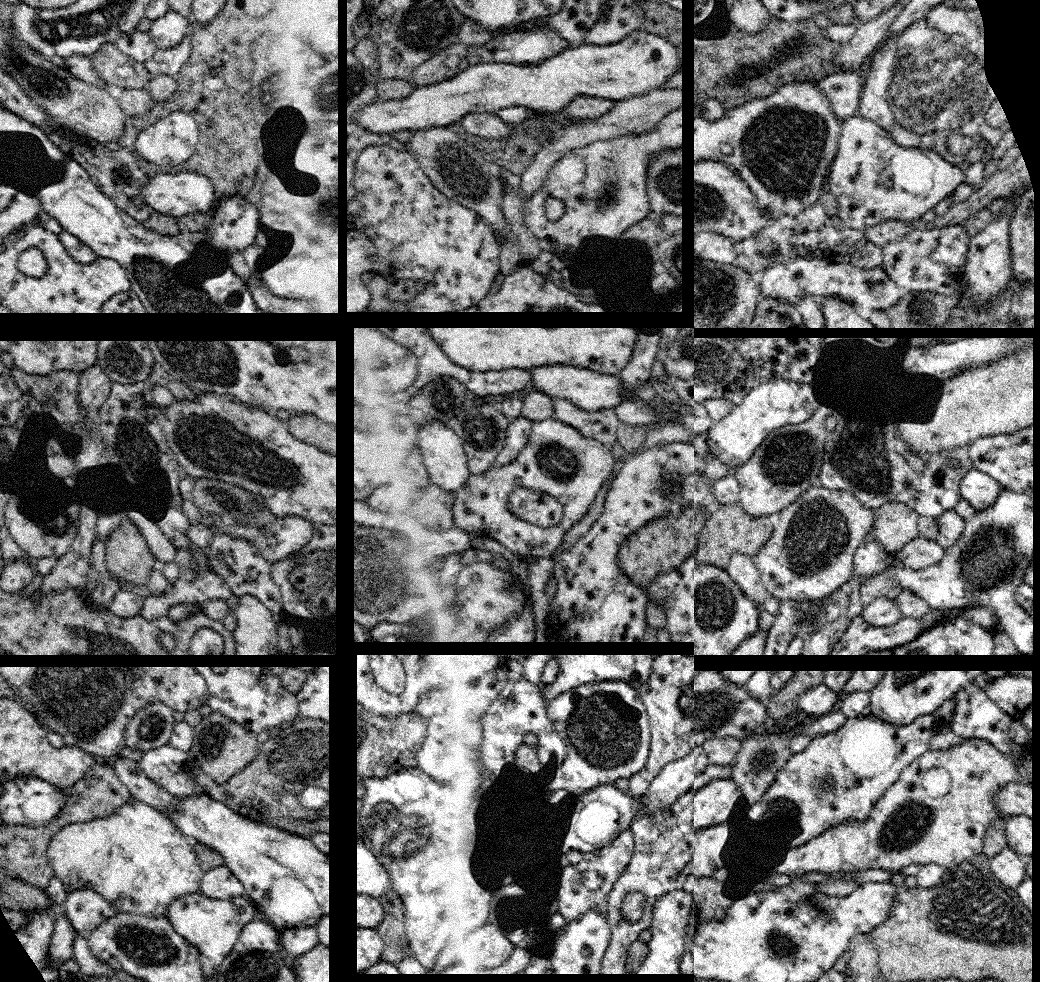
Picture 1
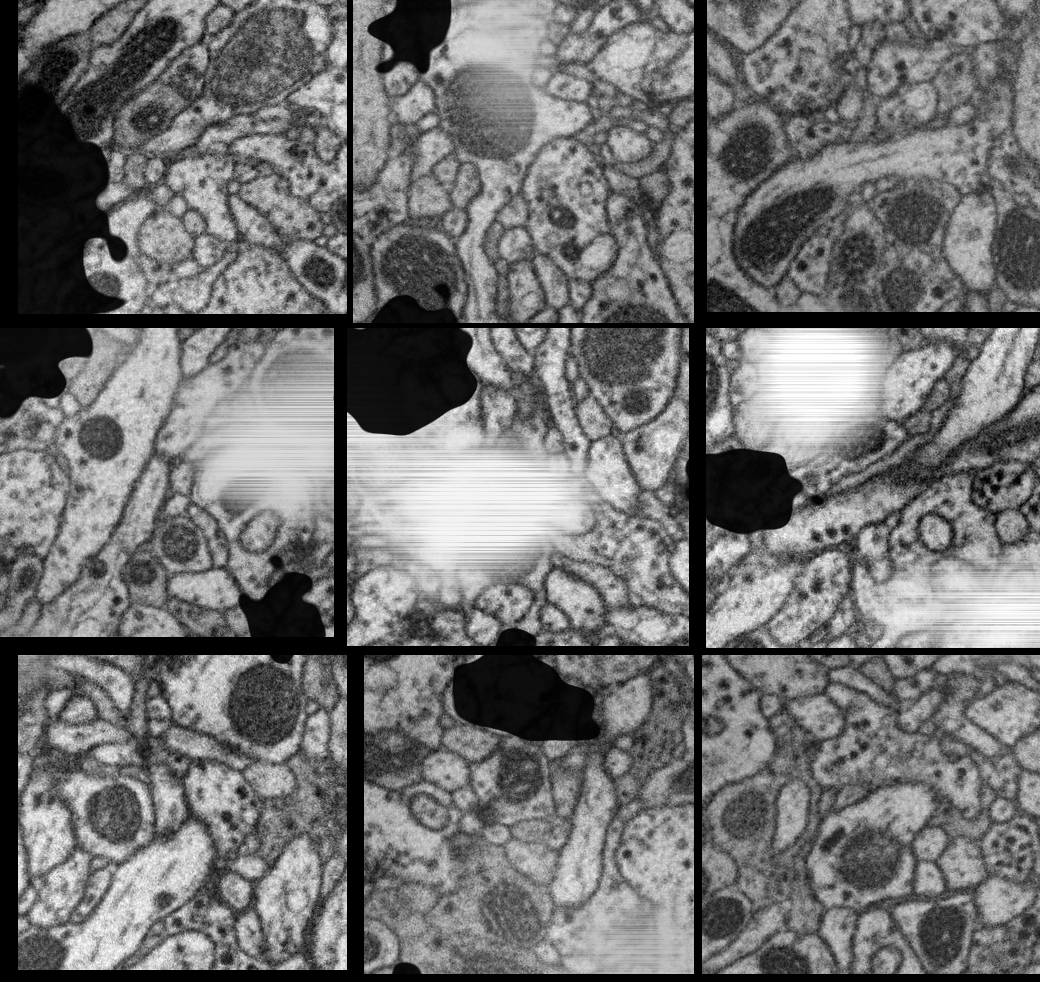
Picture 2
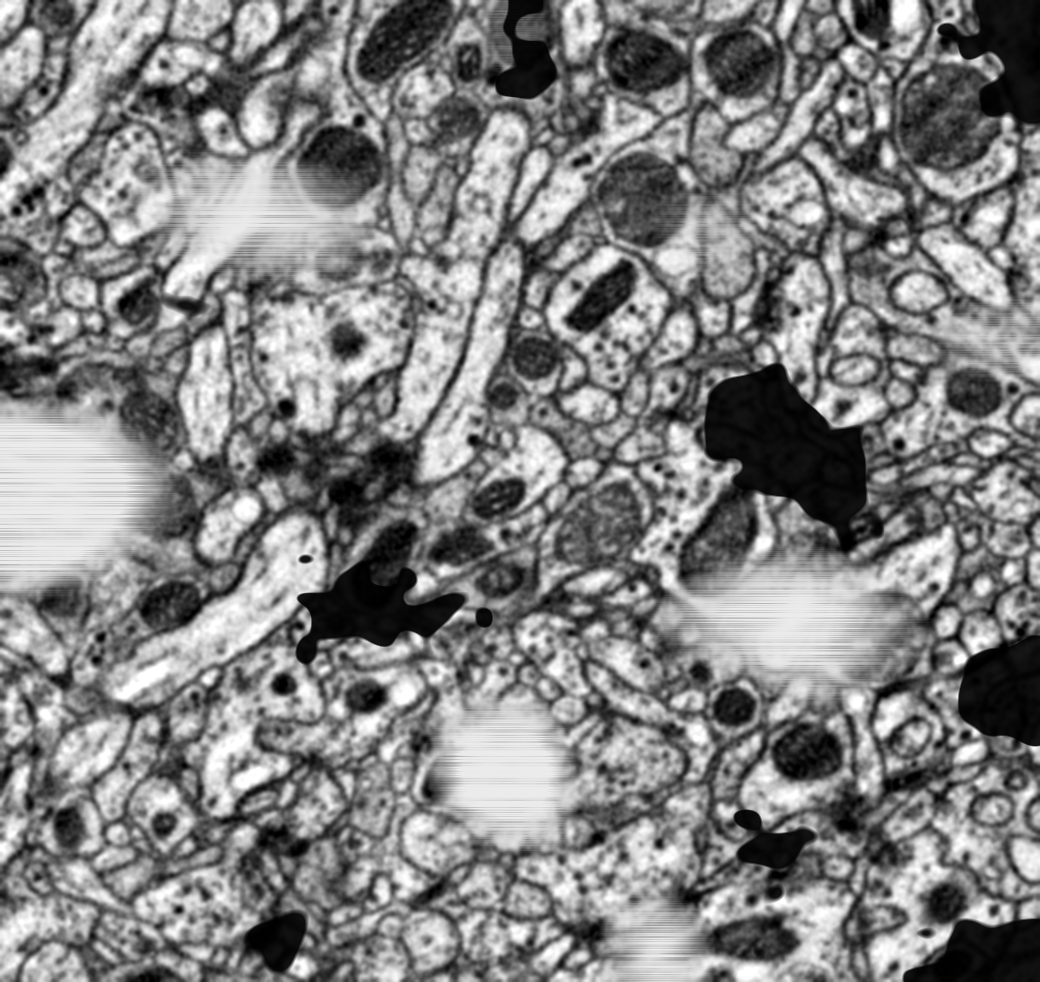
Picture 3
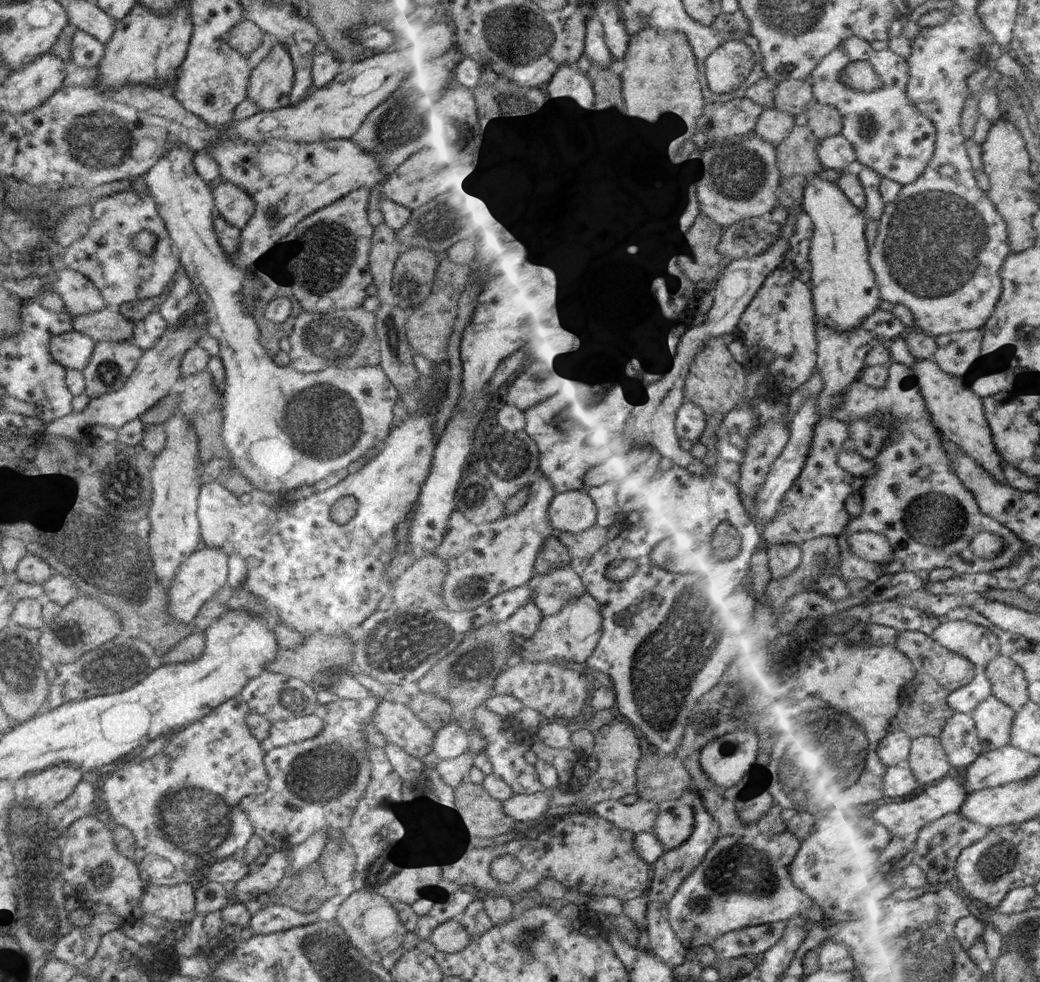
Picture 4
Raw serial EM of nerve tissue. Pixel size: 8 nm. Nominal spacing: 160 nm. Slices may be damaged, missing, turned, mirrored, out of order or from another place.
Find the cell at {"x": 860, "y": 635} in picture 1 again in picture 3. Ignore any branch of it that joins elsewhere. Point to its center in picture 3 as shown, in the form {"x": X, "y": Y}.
{"x": 815, "y": 100}

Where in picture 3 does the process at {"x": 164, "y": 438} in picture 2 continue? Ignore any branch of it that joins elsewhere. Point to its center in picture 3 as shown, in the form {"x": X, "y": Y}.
{"x": 620, "y": 122}

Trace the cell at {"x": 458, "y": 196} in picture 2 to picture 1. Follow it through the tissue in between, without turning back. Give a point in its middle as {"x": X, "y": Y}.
{"x": 923, "y": 553}

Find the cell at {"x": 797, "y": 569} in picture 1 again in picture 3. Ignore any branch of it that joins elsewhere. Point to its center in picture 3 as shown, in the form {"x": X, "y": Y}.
{"x": 739, "y": 69}

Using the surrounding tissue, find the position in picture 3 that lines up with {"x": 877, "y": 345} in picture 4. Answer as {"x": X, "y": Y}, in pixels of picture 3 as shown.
{"x": 901, "y": 223}

